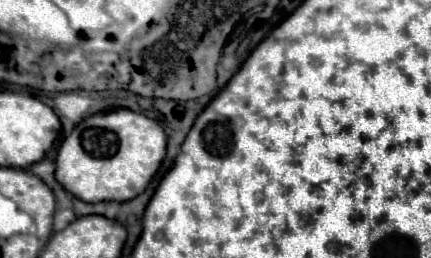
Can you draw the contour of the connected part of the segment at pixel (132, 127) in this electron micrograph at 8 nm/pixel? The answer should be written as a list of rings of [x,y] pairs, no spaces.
[[[118,108],[84,118],[62,142],[56,156],[56,180],[84,202],[126,202],[146,190],[166,156],[166,134],[148,116]]]

